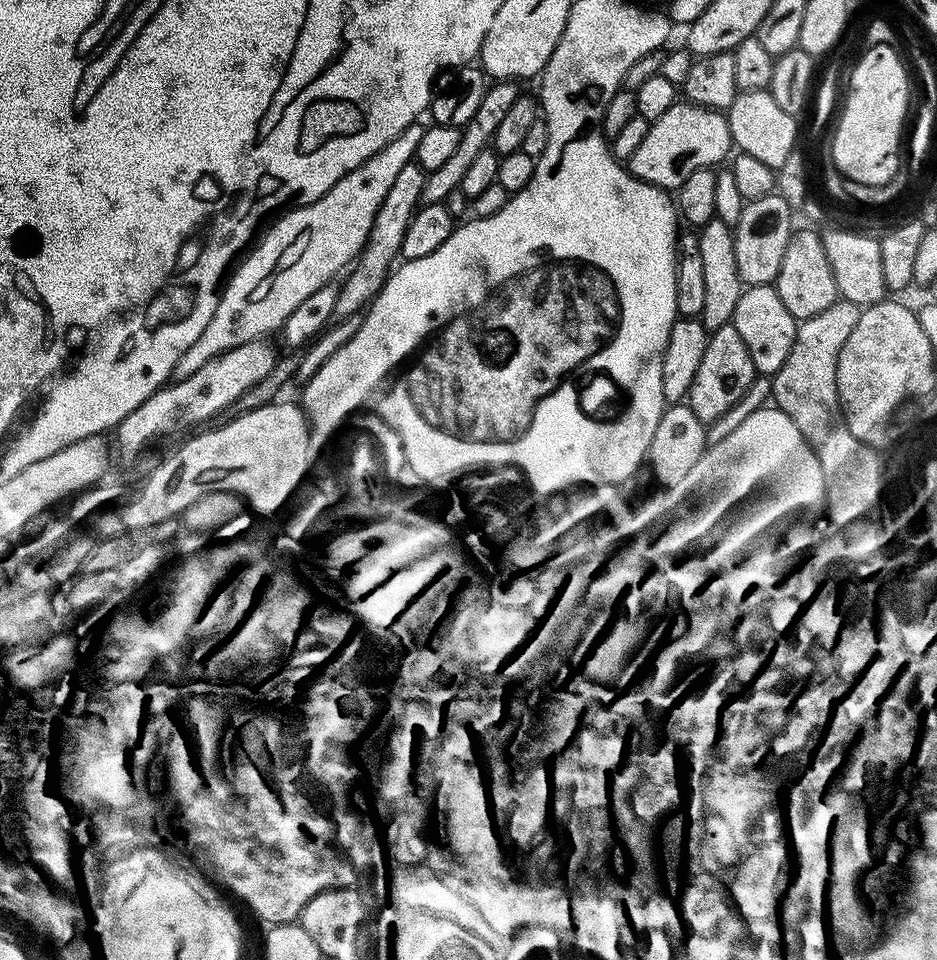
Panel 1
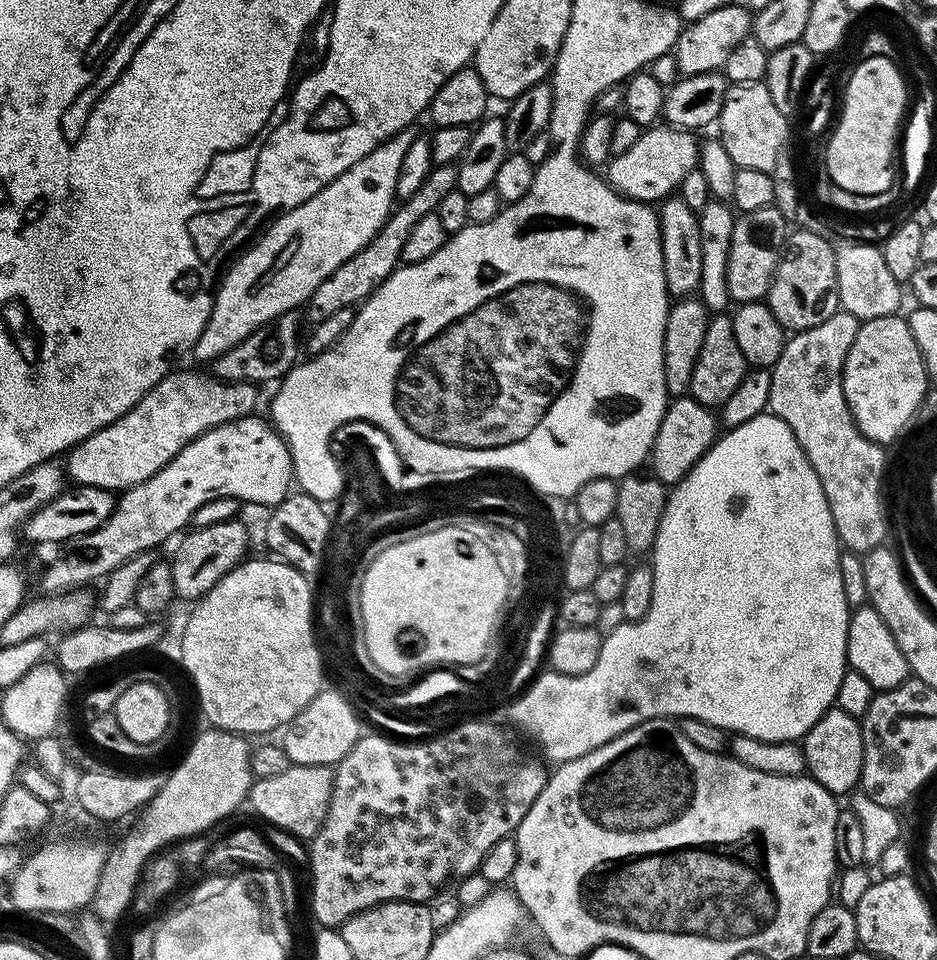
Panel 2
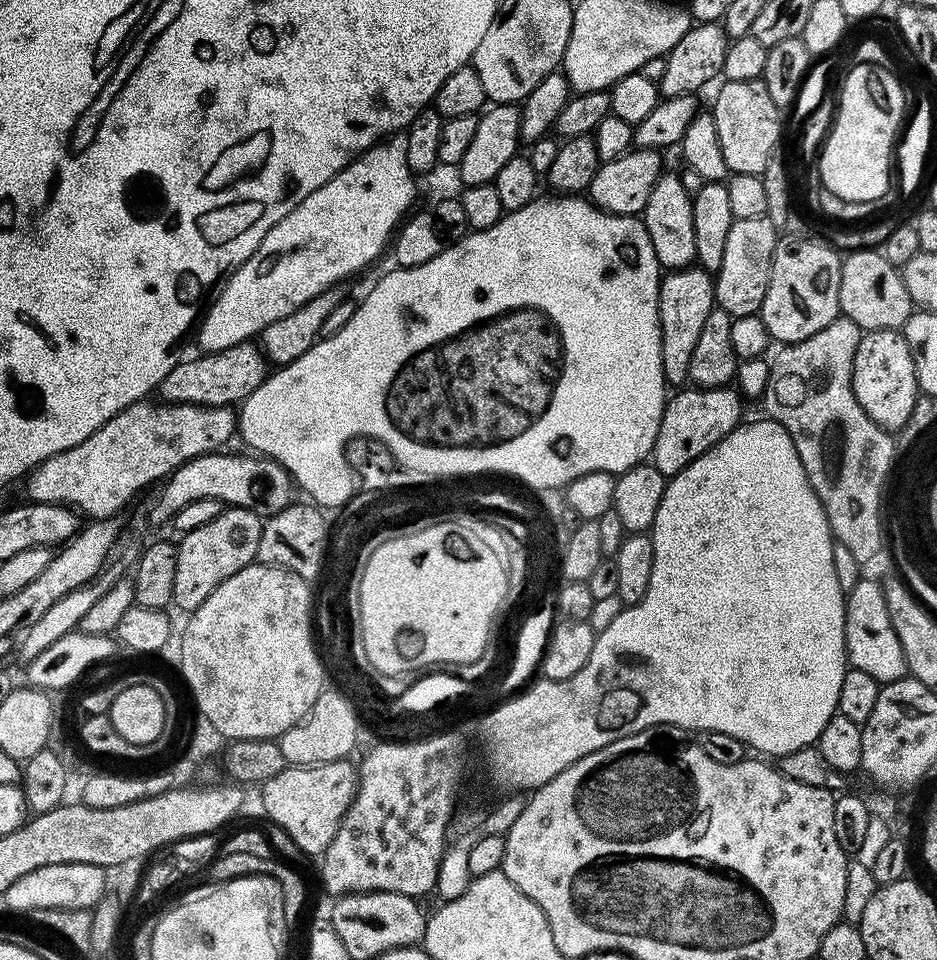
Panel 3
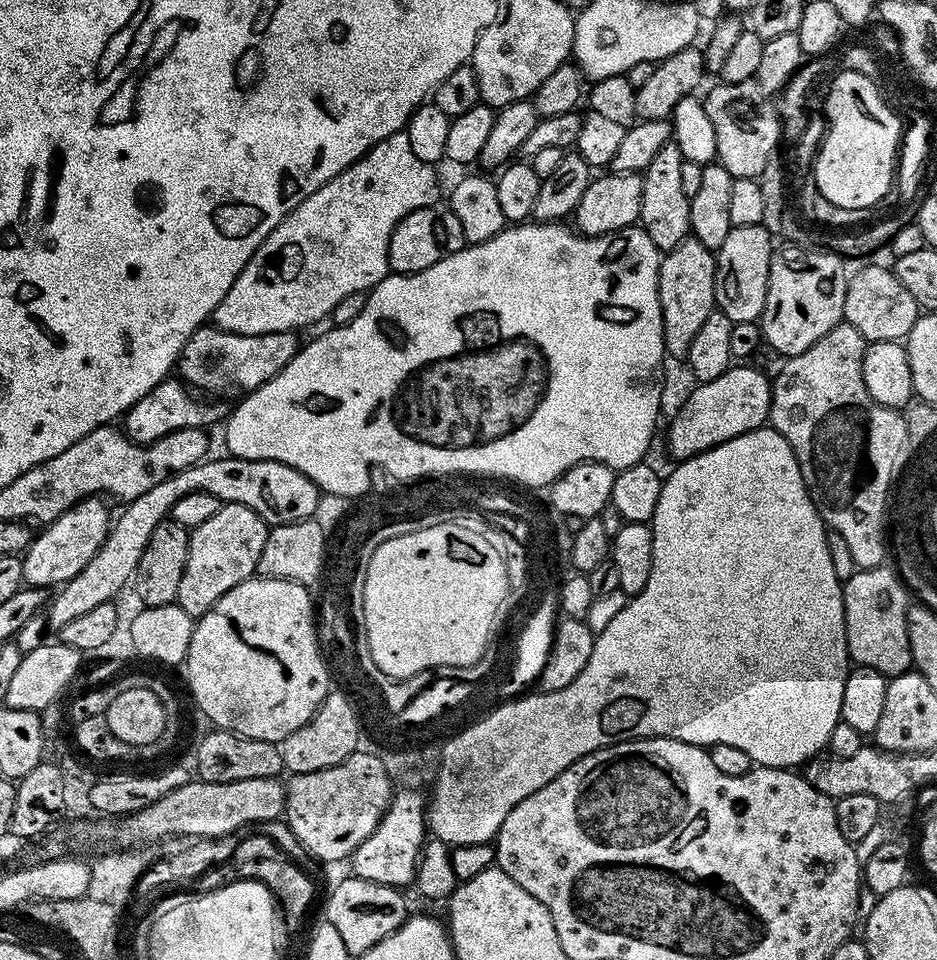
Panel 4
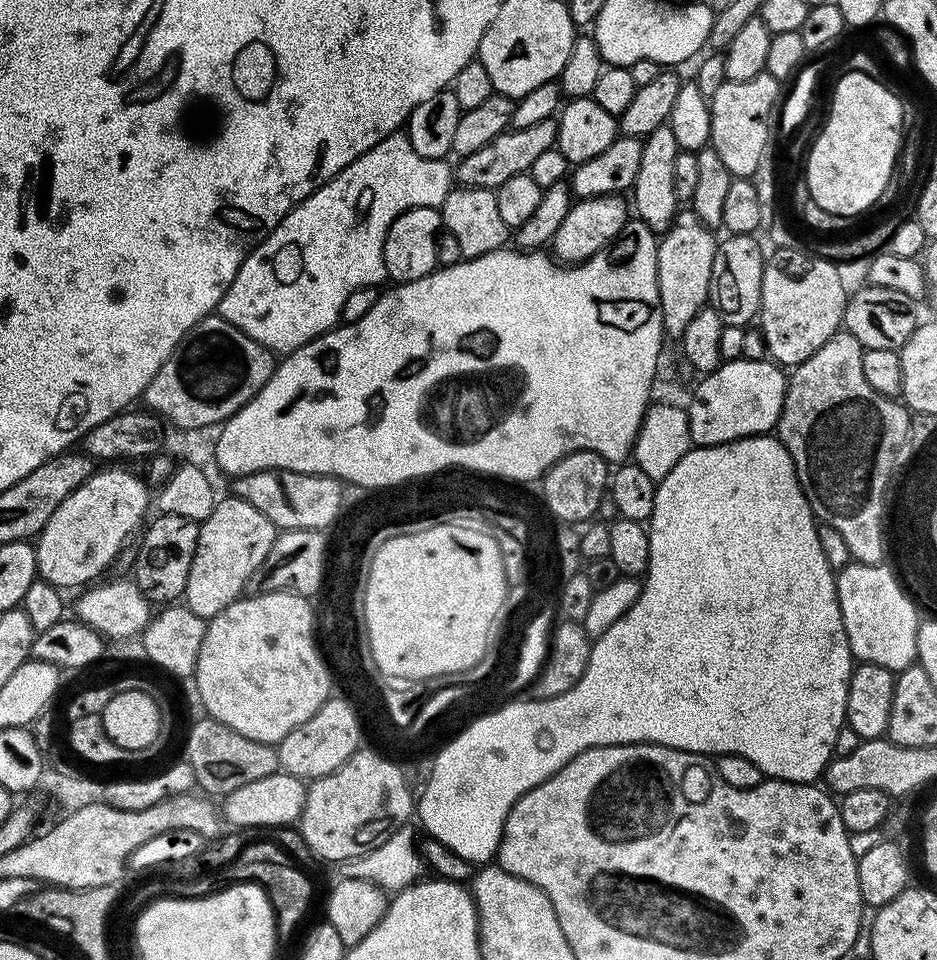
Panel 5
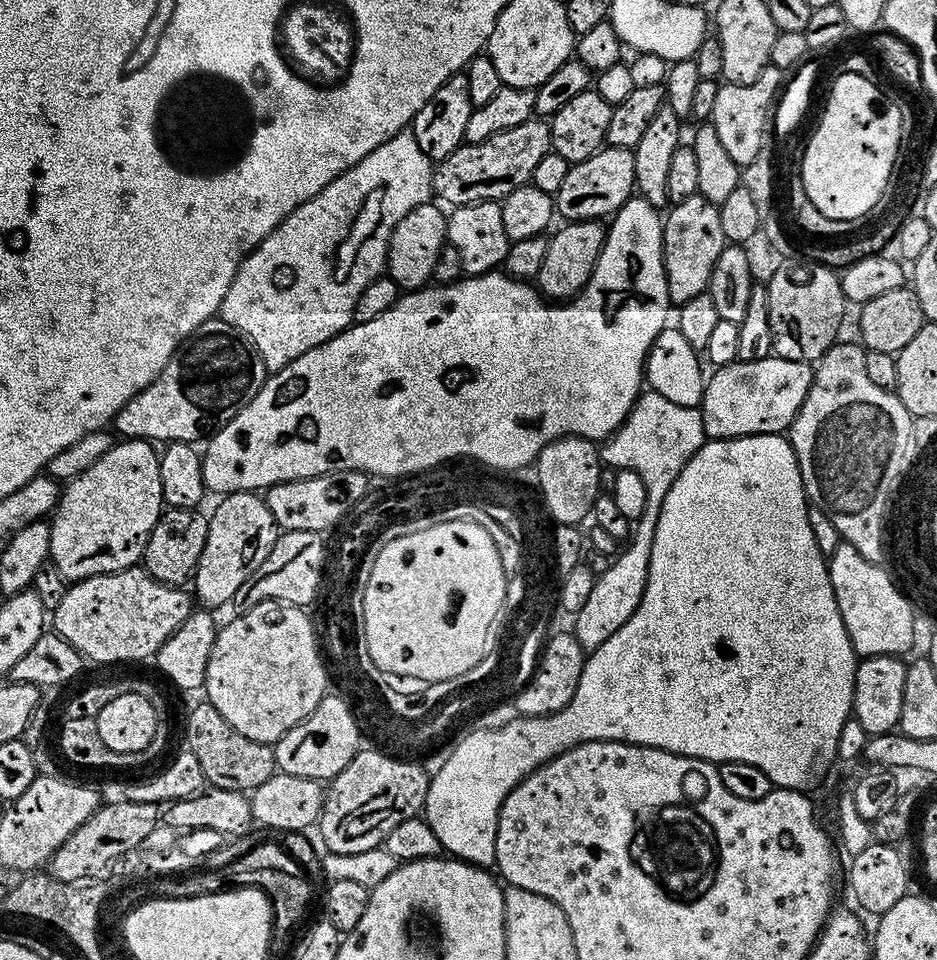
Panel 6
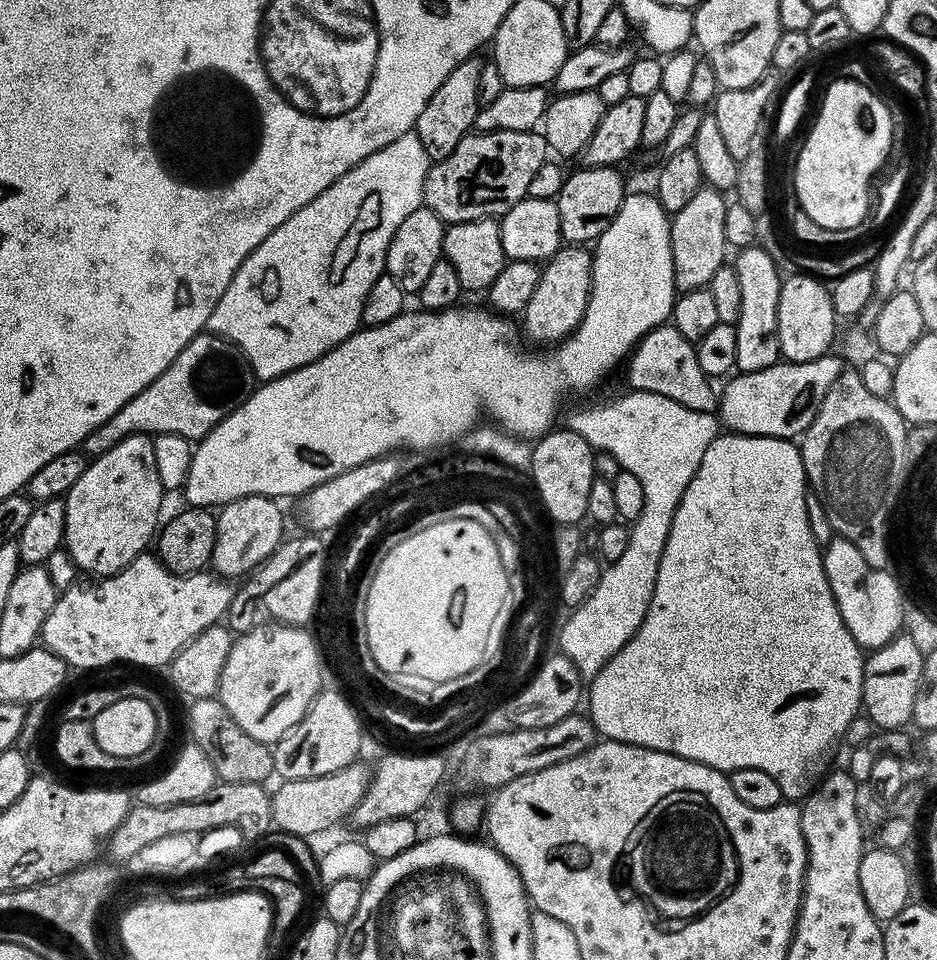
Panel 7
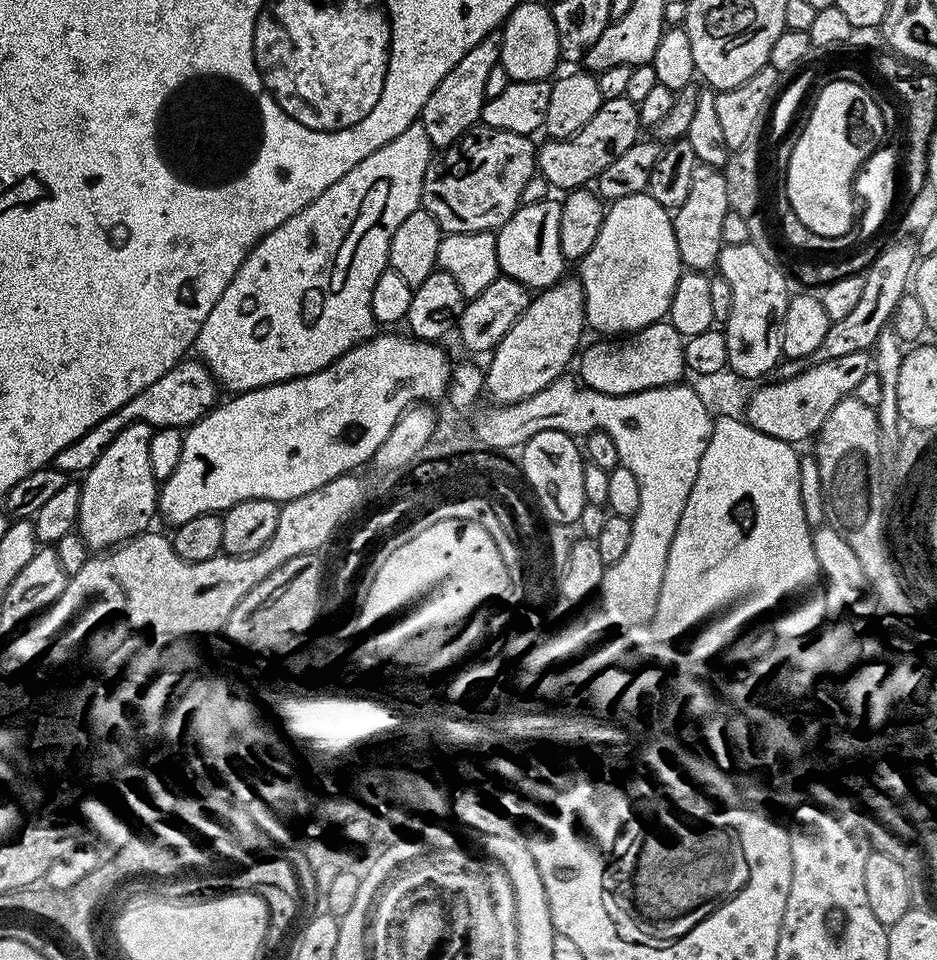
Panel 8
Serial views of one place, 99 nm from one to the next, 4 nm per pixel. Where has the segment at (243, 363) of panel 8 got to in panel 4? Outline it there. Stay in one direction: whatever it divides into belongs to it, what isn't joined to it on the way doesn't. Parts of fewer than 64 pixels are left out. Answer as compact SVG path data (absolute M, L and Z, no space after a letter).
M407 131L390 134L390 138L386 138L382 142L375 144L362 159L355 160L346 170L342 170L342 174L338 174L333 180L326 182L326 186L314 190L314 194L310 194L310 198L306 198L300 203L298 207L261 242L255 254L248 259L248 265L236 275L234 286L230 286L226 298L222 298L222 302L216 308L214 313L215 327L224 328L227 332L233 332L234 334L250 334L251 336L254 334L301 330L300 328L306 327L307 324L316 324L319 320L327 321L332 315L334 306L338 306L338 302L342 302L342 298L346 298L346 294L354 294L355 292L367 293L379 280L389 275L388 247L390 246L390 234L394 234L394 226L398 226L398 222L402 218L406 218L406 214L410 214L419 208L427 208L435 205L436 171L437 169L433 167L433 165L422 162L422 158L414 155L414 150L410 147L410 138L408 137Z

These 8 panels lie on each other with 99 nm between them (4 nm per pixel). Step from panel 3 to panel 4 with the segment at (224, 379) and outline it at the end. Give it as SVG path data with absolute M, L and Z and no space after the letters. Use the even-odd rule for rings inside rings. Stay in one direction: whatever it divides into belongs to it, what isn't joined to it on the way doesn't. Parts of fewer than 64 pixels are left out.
M169 378L158 382L154 390L150 390L134 406L130 406L122 417L122 428L129 440L134 444L152 444L158 438L166 438L174 430L183 428L202 428L207 429L208 424L216 424L227 421L230 415L230 404L227 399L216 398L212 404L203 404L190 391L187 384L179 378ZM192 396L193 397L192 397ZM124 423L124 424L123 424Z

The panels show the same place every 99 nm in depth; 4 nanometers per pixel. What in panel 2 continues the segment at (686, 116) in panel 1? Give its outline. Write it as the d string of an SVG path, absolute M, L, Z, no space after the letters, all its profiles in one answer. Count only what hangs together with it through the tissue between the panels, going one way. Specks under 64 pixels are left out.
M648 126L641 131L639 138L624 151L617 151L615 155L608 160L606 164L606 179L621 196L641 202L663 201L665 198L671 197L677 191L682 182L682 178L686 178L686 174L697 171L700 163L700 146L701 141L695 140L691 131L683 128L674 128L671 126Z

